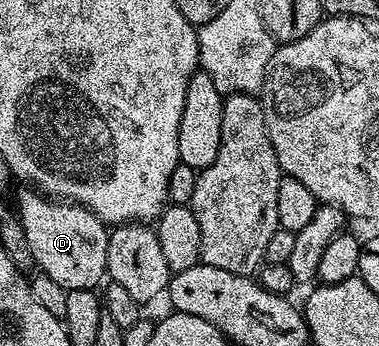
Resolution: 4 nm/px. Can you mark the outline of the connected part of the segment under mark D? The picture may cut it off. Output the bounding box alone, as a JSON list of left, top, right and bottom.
[17,187,108,289]

